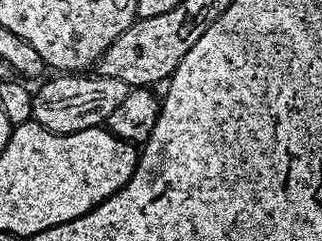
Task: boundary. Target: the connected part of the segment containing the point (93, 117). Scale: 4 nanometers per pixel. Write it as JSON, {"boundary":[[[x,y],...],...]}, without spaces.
{"boundary":[[[55,75],[52,81],[44,80],[40,89],[34,90],[33,119],[54,133],[76,133],[100,128],[125,99],[129,88],[121,79],[98,75]]]}

